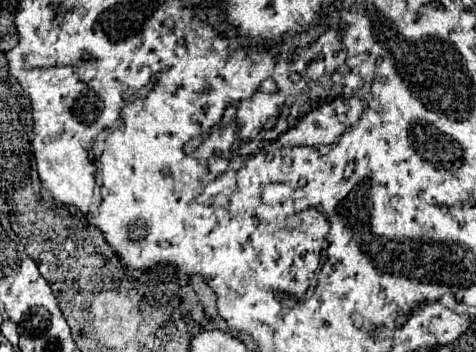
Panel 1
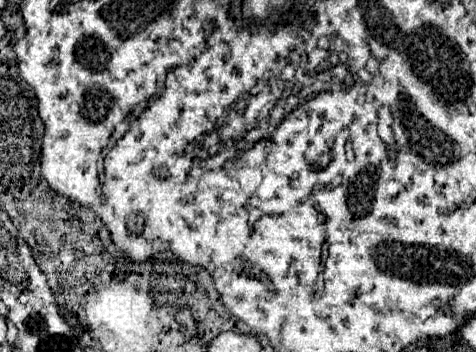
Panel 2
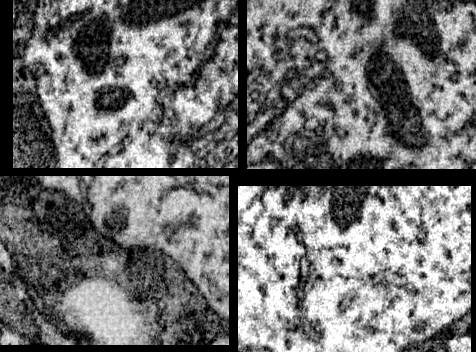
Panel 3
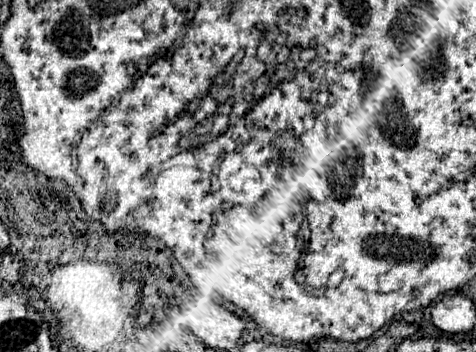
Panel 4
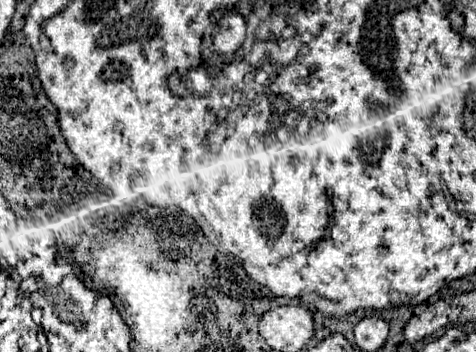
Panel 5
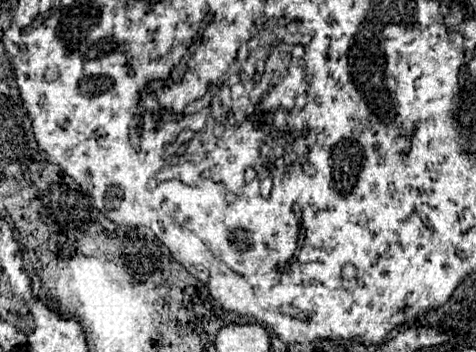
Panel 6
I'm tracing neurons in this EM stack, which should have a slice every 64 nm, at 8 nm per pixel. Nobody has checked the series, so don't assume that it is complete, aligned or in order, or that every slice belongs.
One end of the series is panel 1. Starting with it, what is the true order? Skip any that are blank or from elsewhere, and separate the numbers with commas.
1, 2, 4, 3, 6, 5

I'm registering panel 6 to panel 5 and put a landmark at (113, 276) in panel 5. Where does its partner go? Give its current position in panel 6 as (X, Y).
(76, 289)

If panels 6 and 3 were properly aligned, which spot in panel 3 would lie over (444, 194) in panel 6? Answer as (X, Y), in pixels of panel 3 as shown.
(445, 226)

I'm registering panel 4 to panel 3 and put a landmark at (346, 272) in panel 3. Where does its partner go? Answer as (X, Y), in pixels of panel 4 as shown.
(345, 239)

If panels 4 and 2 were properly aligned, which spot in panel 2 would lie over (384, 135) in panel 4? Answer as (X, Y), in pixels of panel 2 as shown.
(410, 145)

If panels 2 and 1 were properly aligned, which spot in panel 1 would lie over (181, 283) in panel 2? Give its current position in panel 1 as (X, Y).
(178, 281)

